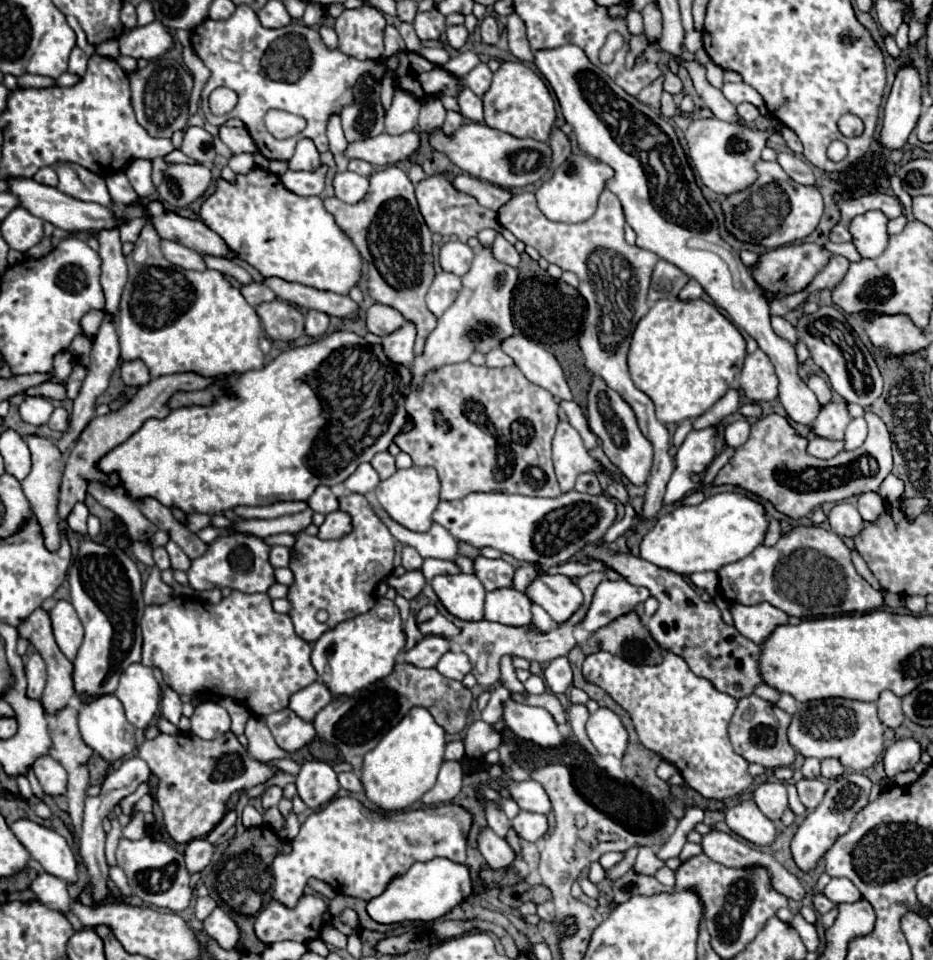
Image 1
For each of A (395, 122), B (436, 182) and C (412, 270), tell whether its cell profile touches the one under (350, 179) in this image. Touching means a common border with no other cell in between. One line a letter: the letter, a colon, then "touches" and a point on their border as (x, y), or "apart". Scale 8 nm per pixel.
A: apart
B: apart
C: touches (353, 203)

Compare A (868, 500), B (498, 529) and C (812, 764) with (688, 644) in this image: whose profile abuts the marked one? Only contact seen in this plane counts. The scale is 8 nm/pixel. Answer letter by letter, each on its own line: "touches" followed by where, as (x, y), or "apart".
A: apart
B: touches (589, 544)
C: apart

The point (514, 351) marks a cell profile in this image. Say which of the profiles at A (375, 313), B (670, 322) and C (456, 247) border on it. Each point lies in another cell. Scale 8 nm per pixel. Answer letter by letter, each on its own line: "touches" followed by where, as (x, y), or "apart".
A: apart
B: apart
C: apart

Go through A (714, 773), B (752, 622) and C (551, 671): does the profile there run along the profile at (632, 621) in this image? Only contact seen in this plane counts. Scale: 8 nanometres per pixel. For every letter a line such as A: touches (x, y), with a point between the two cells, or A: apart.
A: touches (618, 657)
B: apart
C: touches (571, 670)

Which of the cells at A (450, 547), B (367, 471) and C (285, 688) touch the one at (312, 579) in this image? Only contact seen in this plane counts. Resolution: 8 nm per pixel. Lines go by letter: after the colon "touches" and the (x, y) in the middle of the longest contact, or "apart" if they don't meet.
A: touches (383, 523)
B: touches (358, 493)
C: touches (296, 632)

